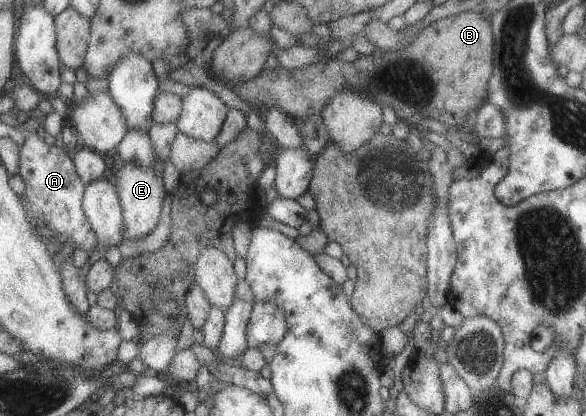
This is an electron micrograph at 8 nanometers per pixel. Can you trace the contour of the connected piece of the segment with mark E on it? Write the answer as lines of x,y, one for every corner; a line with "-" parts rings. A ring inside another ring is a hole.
126,162
121,170
110,171
110,177
116,184
117,196
123,207
123,240
133,240
133,238
139,240
151,234
151,230
159,224
163,201
168,194
163,185
162,174
157,174
153,167
141,168
141,166

